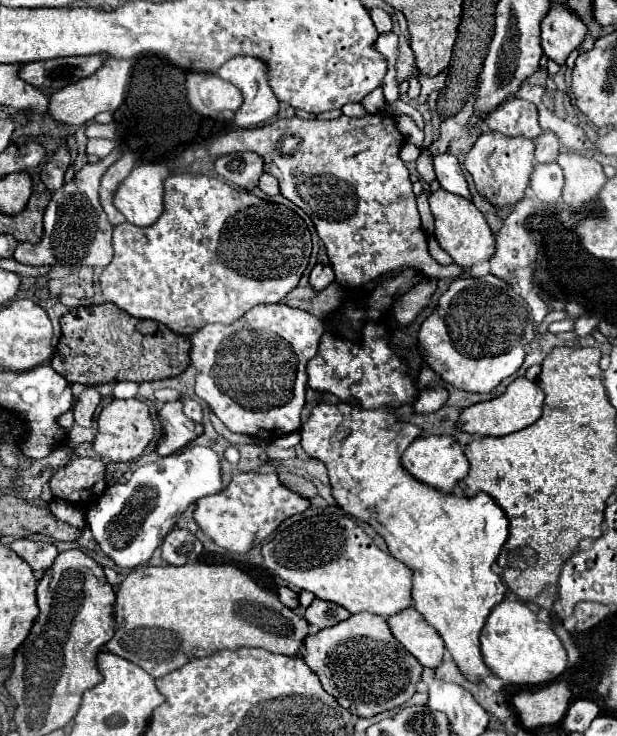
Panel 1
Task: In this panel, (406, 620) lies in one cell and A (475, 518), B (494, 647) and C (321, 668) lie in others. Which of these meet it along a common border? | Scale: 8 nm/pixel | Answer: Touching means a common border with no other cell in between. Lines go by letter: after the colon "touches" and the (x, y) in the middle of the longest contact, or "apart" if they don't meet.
A: touches (432, 626)
B: apart
C: touches (402, 644)

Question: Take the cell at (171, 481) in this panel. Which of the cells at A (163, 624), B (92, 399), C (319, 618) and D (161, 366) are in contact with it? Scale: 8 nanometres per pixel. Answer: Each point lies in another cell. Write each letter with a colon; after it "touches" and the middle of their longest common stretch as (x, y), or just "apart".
A: touches (137, 566)
B: apart
C: apart
D: apart

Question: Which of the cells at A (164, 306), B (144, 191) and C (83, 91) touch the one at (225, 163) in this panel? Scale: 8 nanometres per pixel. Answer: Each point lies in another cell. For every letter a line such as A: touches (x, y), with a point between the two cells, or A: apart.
A: touches (233, 185)
B: apart
C: apart

